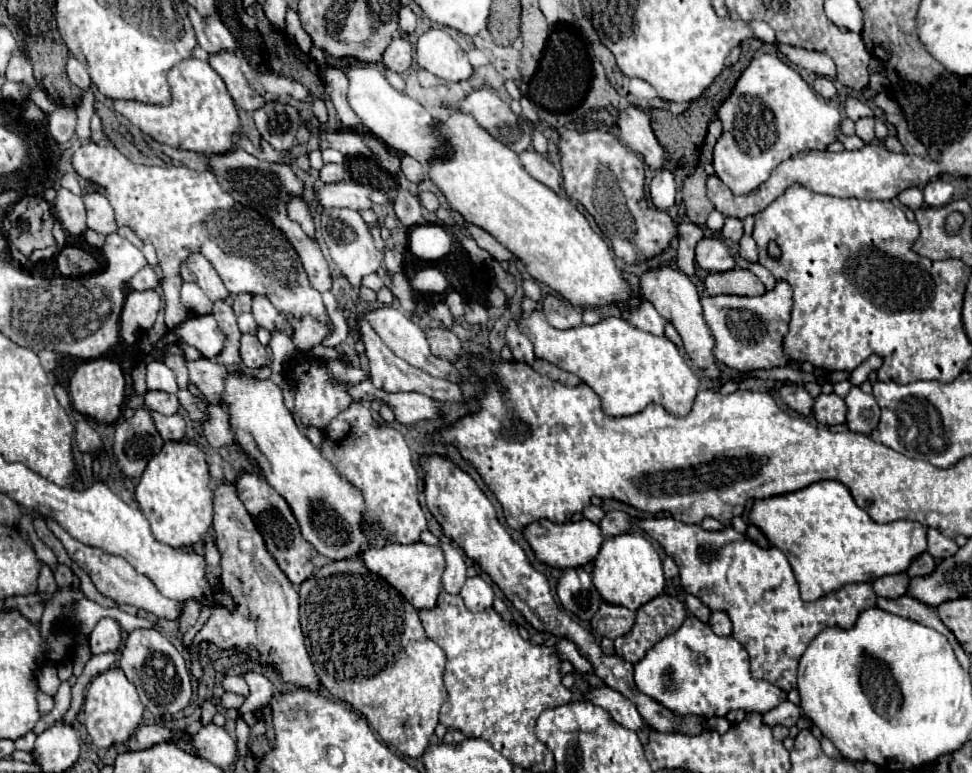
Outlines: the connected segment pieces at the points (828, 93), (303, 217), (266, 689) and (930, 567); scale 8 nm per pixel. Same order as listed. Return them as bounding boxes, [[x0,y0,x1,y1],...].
[[814,77,836,99],[288,197,314,237],[240,673,272,713],[906,553,936,577]]

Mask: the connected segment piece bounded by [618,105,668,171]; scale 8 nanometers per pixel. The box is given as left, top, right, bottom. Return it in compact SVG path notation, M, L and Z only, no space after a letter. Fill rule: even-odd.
M630 105L626 111L620 111L618 129L620 129L622 143L626 147L630 147L632 151L640 153L650 169L654 169L654 171L664 169L668 153L658 143L654 131L650 127L648 113Z

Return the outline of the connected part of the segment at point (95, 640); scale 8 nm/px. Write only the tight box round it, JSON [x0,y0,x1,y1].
[90,617,122,653]

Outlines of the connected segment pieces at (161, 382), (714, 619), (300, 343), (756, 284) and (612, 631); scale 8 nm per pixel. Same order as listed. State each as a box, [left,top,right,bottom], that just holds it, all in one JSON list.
[[146,361,178,395],[708,611,732,635],[286,315,334,351],[704,269,764,295],[590,601,634,639]]

